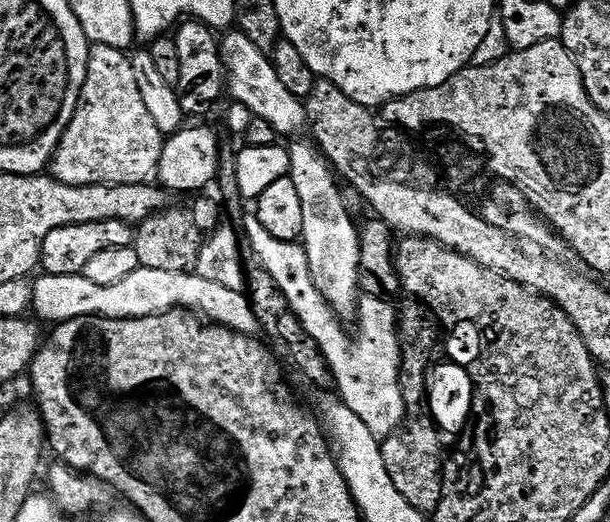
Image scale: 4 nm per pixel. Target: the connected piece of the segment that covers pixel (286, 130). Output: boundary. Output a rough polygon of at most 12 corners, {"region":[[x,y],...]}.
{"region":[[239,29],[219,42],[231,98],[280,137],[307,126],[305,104]]}

